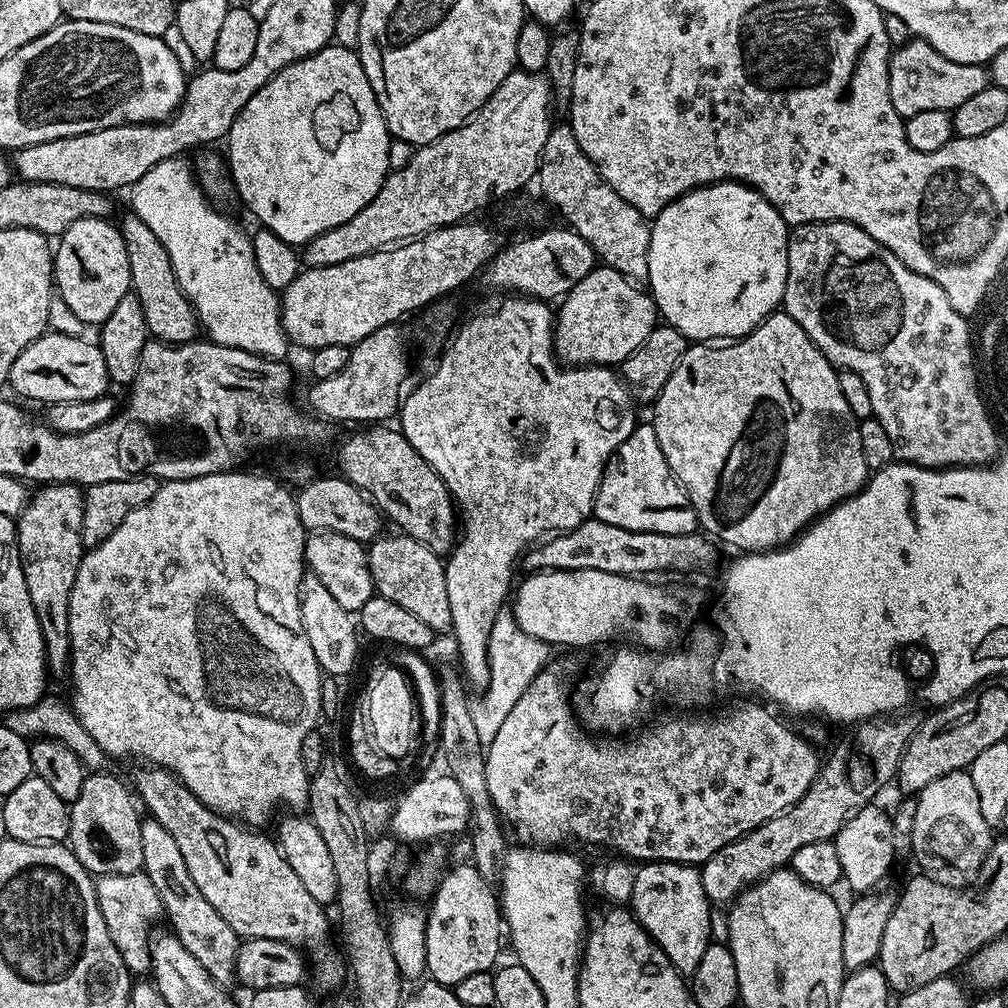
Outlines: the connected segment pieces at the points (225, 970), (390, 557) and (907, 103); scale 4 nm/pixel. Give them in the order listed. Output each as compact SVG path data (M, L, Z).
M151 818L141 819L142 862L143 871L154 882L154 890L158 890L158 898L164 907L164 916L168 920L167 927L180 939L182 946L202 962L202 970L210 974L210 978L221 986L233 983L236 975L236 952L242 940L236 931L226 926L226 918L202 898L202 890L194 886L194 878L190 878L190 870L186 870L186 861L182 859L182 850L178 850L178 842L174 842L174 834L166 834L166 826Z
M381 534L367 545L373 589L379 595L390 598L390 602L398 602L398 606L410 610L410 614L415 614L419 620L426 622L426 626L430 626L433 634L451 633L450 597L446 595L444 560L422 546L422 542L403 534L395 535Z
M912 38L908 44L895 49L888 58L888 81L890 82L890 102L898 110L901 118L922 114L922 110L942 110L952 112L966 98L978 94L978 90L988 87L990 72L982 64L955 64L950 58L942 58L934 46L925 40Z

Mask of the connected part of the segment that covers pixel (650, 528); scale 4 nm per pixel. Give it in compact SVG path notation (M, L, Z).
M637 423L630 438L614 450L604 465L596 491L594 516L602 522L610 522L610 526L622 526L626 530L658 534L690 534L697 531L698 521L692 500L670 470L651 423Z

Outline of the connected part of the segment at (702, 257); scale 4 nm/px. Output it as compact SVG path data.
M725 180L719 184L708 184L704 188L696 188L685 196L679 196L674 202L670 202L651 221L652 237L650 238L650 250L648 251L648 279L647 287L650 295L656 301L656 311L666 319L667 327L677 328L690 342L735 342L742 336L750 335L766 317L781 307L786 290L786 274L788 273L788 234L790 226L766 202L761 192L754 191L746 184L735 180Z

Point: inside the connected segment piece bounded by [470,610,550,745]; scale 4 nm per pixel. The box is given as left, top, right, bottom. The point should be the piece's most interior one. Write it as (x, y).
(515, 658)

